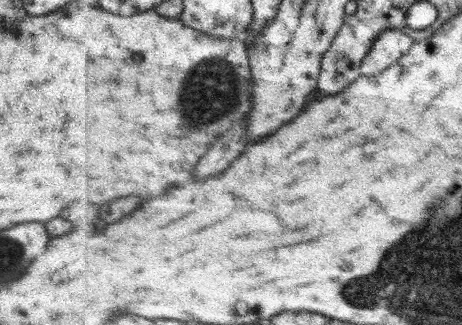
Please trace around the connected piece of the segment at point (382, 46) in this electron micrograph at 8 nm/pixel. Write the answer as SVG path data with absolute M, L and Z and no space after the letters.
M385 30L364 58L362 76L372 77L394 65L401 57L410 53L416 41L402 30Z

